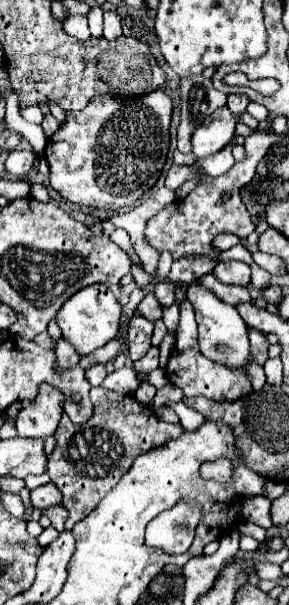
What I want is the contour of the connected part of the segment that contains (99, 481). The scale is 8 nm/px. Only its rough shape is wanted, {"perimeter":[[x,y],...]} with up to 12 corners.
{"perimeter":[[92,387],[66,413],[47,473],[71,529],[145,451],[179,439],[133,397]]}

